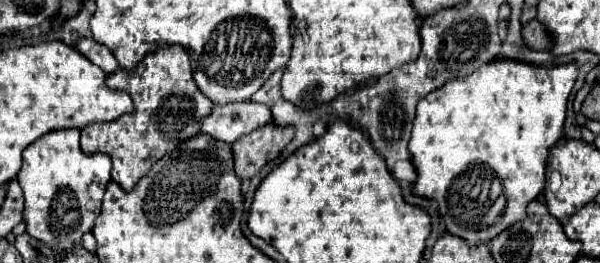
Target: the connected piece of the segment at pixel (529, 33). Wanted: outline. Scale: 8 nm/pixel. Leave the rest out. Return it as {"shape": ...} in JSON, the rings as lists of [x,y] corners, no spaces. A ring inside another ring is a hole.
{"shape":[[[538,20],[528,22],[522,28],[522,36],[524,36],[524,42],[534,50],[548,50],[552,46],[552,42],[554,42],[552,36],[548,34],[548,30],[544,30],[542,24],[538,24]]]}

